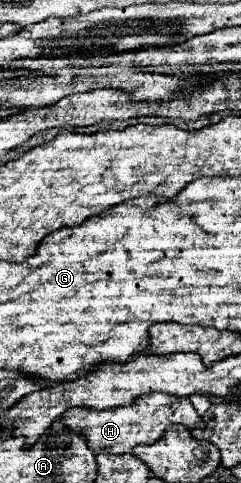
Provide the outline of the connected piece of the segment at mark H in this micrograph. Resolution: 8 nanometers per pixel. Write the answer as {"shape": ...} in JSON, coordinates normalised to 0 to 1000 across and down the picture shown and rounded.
{"shape":[[[622,812],[622,820],[589,820],[564,836],[515,845],[456,845],[456,849],[382,849],[382,845],[290,845],[249,865],[266,882],[340,899],[382,936],[456,936],[456,940],[539,940],[539,932],[573,919],[639,919],[697,882],[755,878],[780,886],[846,886],[838,865],[813,857],[797,832],[780,824],[705,820],[680,812]]]}

